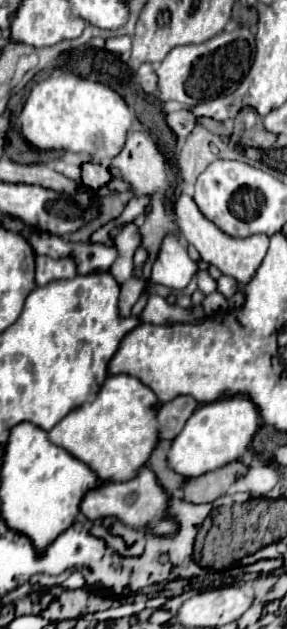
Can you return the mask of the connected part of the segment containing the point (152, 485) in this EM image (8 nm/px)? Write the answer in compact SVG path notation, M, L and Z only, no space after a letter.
M143 467L139 471L139 475L131 481L103 483L101 489L89 491L81 501L81 513L87 519L117 517L127 527L147 529L149 533L153 533L157 537L171 537L179 529L179 523L169 515L169 493L165 493L161 483L157 481L157 475L149 467Z

